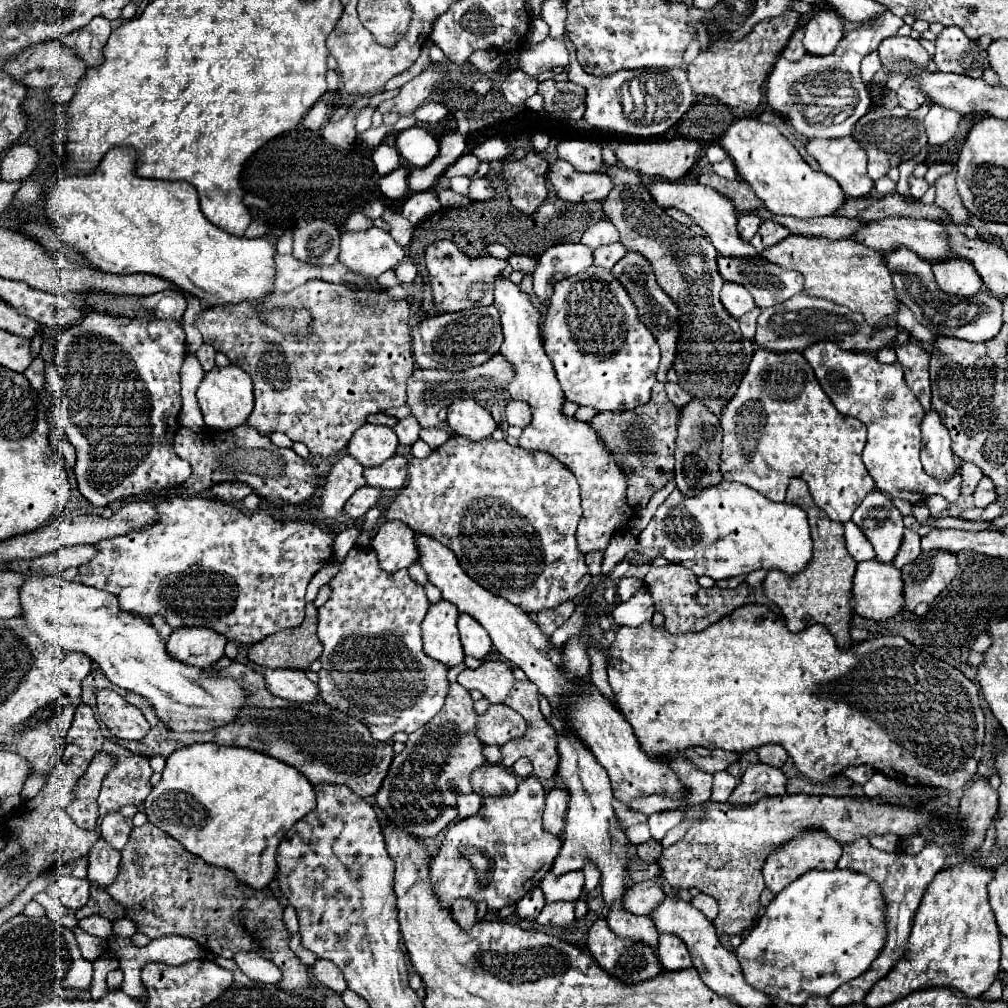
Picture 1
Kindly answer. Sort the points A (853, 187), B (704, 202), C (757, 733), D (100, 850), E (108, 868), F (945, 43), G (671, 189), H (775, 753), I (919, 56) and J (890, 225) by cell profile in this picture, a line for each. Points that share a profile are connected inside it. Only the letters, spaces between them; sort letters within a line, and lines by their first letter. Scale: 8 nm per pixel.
A
B G
C
D E
F
H
I
J

